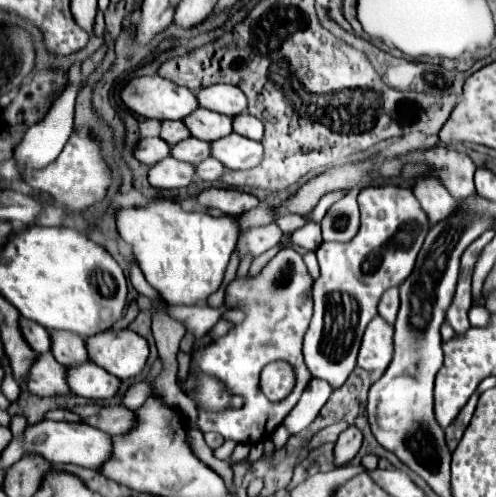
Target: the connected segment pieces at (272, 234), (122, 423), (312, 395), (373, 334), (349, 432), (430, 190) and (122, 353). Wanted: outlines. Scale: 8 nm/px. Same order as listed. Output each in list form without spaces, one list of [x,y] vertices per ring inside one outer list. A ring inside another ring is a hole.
[[[262,225],[262,227],[250,227],[246,229],[240,237],[238,237],[238,257],[258,257],[262,253],[266,253],[268,249],[280,245],[282,241],[282,231],[278,225]]]
[[[84,405],[72,409],[86,425],[106,431],[108,435],[128,433],[134,425],[134,413],[124,405]]]
[[[312,377],[308,387],[304,389],[300,401],[296,403],[296,407],[292,409],[292,415],[288,415],[284,419],[284,425],[288,427],[290,435],[296,435],[298,431],[306,429],[318,415],[318,411],[324,407],[326,399],[330,397],[332,393],[332,385],[324,379],[318,379],[318,377]]]
[[[376,315],[372,323],[368,323],[366,327],[362,347],[358,353],[358,365],[366,367],[366,371],[376,375],[384,373],[394,353],[392,335],[394,335],[394,325],[386,323],[380,315]]]
[[[348,427],[346,431],[340,433],[338,441],[336,441],[336,449],[334,449],[334,465],[340,467],[344,463],[348,463],[360,449],[362,445],[362,431],[358,427]]]
[[[420,179],[412,191],[420,199],[432,225],[452,215],[452,211],[458,207],[458,201],[454,201],[446,187],[440,185],[436,179]]]
[[[106,329],[86,339],[88,359],[116,375],[128,379],[138,375],[148,359],[148,343],[130,329]]]

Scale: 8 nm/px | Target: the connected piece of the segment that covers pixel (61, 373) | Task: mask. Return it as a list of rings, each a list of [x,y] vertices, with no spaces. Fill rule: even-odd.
[[[52,353],[36,355],[34,363],[28,369],[26,385],[34,395],[40,397],[70,393],[66,385],[66,367],[60,367]]]

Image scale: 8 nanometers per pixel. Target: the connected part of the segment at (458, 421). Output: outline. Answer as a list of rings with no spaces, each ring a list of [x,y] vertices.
[[[474,393],[474,395],[468,399],[468,403],[460,409],[460,413],[456,415],[456,419],[444,429],[444,433],[446,433],[446,445],[448,445],[450,451],[454,451],[456,445],[460,443],[462,433],[464,433],[464,429],[468,427],[470,419],[472,419],[472,413],[474,413],[476,403],[478,403],[478,393]]]

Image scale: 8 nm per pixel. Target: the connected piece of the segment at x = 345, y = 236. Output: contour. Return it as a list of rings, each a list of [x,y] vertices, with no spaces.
[[[350,191],[346,197],[336,201],[322,219],[324,241],[350,241],[360,227],[360,211],[356,203],[358,191]]]

